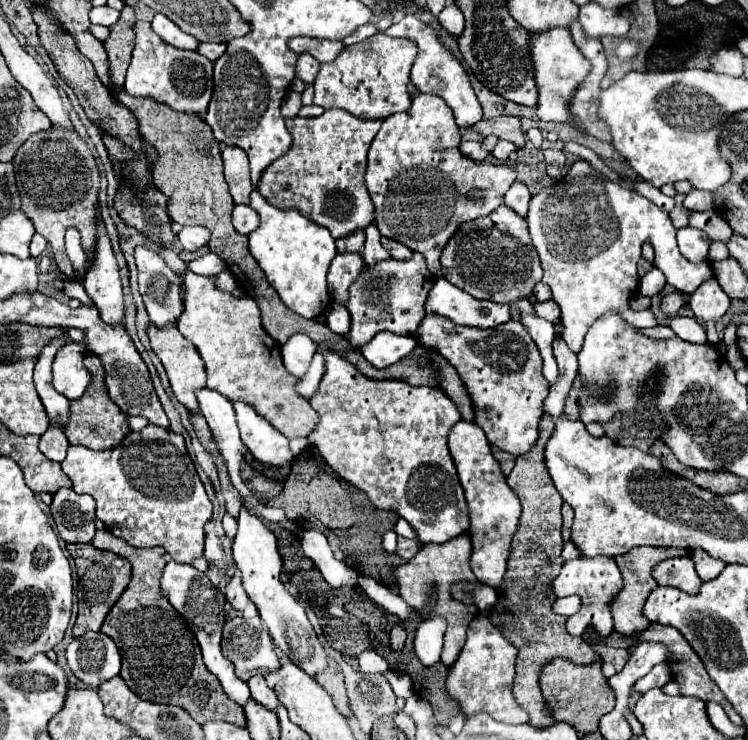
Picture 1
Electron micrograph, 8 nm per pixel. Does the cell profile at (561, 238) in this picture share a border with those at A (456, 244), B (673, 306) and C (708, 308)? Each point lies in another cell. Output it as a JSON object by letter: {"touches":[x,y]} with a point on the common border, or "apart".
{"A":{"touches":[534,248]},"B":{"touches":[682,293]},"C":{"touches":[700,285]}}

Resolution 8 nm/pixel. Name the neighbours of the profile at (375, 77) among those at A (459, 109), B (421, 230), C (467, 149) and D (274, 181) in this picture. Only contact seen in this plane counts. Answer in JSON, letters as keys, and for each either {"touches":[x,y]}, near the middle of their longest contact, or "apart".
{"A":{"touches":[416,47]},"B":{"touches":[410,104]},"C":"apart","D":{"touches":[352,114]}}

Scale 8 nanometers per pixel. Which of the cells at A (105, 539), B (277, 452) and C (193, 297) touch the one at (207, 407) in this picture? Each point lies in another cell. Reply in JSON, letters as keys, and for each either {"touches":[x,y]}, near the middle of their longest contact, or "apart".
{"A":"apart","B":{"touches":[237,424]},"C":{"touches":[219,393]}}

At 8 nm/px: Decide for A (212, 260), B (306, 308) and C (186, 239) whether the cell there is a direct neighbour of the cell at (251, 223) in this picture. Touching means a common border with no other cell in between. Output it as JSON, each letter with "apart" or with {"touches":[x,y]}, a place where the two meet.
{"A":"apart","B":{"touches":[258,215]},"C":"apart"}

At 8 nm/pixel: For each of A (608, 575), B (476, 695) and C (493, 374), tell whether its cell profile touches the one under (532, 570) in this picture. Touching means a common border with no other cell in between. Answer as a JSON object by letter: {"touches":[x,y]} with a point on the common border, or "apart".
{"A":{"touches":[554,577]},"B":{"touches":[514,664]},"C":{"touches":[536,440]}}

